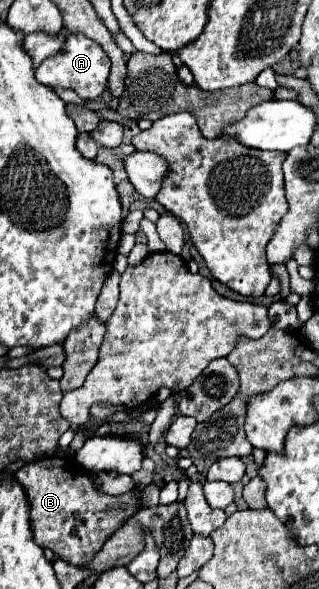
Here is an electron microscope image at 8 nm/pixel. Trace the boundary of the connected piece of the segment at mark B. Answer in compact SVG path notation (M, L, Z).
M48 456L24 464L16 472L16 480L24 486L30 500L30 524L34 540L42 548L50 548L56 558L62 558L78 568L86 566L108 536L124 524L124 518L130 518L140 506L140 496L136 490L120 496L104 494L94 486L92 476L84 468L62 456Z

